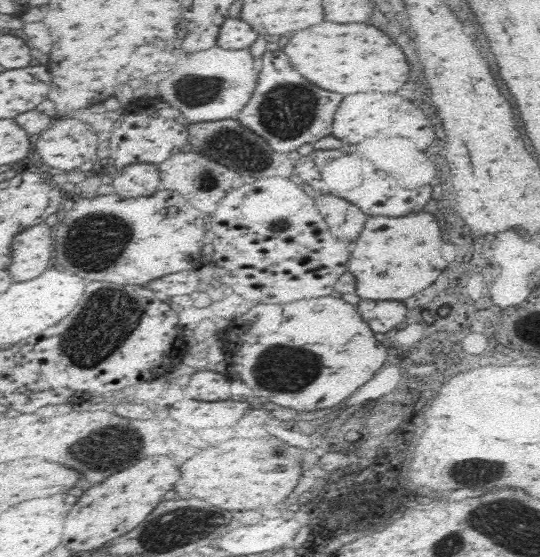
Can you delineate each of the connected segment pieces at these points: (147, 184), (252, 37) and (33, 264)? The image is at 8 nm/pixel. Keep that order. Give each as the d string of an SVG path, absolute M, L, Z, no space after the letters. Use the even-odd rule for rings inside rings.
M130 164L117 168L110 174L110 180L109 190L126 199L152 196L162 189L160 173L154 164Z
M233 13L221 27L216 45L224 50L250 49L262 38L259 32Z
M51 221L40 223L15 236L12 244L10 272L13 282L32 280L40 276L46 264L53 264L53 226Z

